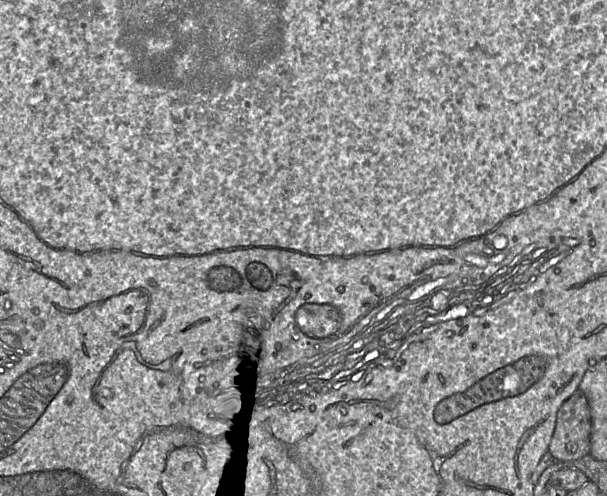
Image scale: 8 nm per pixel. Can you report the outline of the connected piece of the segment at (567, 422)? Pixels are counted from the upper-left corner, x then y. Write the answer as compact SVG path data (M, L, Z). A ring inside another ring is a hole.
M578 389L560 407L548 451L556 461L574 461L590 453L591 411Z

